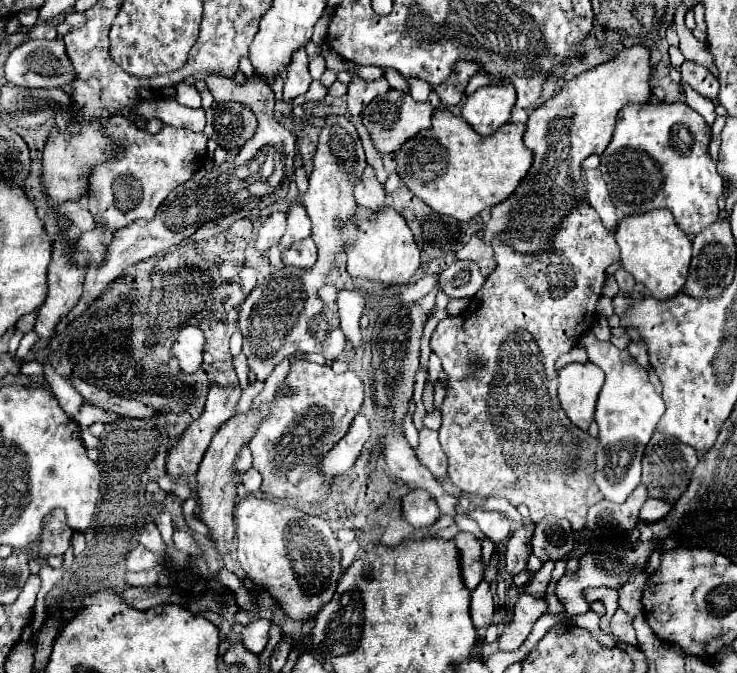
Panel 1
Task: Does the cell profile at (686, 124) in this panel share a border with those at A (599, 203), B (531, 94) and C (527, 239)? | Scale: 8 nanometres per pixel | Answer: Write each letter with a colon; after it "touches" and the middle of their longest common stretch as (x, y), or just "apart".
A: touches (609, 192)
B: apart
C: touches (615, 120)

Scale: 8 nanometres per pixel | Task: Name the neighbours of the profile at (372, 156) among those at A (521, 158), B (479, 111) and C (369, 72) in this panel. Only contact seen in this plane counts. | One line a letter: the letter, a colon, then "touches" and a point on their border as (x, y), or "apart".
A: touches (393, 162)
B: apart
C: apart

